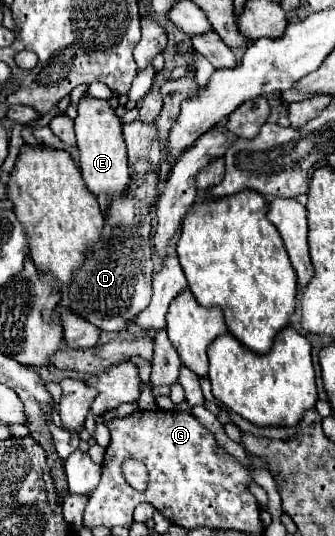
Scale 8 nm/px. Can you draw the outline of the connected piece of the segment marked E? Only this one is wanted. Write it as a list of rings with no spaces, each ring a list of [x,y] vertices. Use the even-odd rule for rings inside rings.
[[[84,95],[78,103],[78,117],[74,119],[74,125],[76,125],[76,141],[80,149],[80,169],[86,187],[94,195],[106,193],[108,197],[124,191],[130,183],[128,155],[122,137],[122,123],[114,107],[110,107],[108,101],[100,101],[90,95]]]

